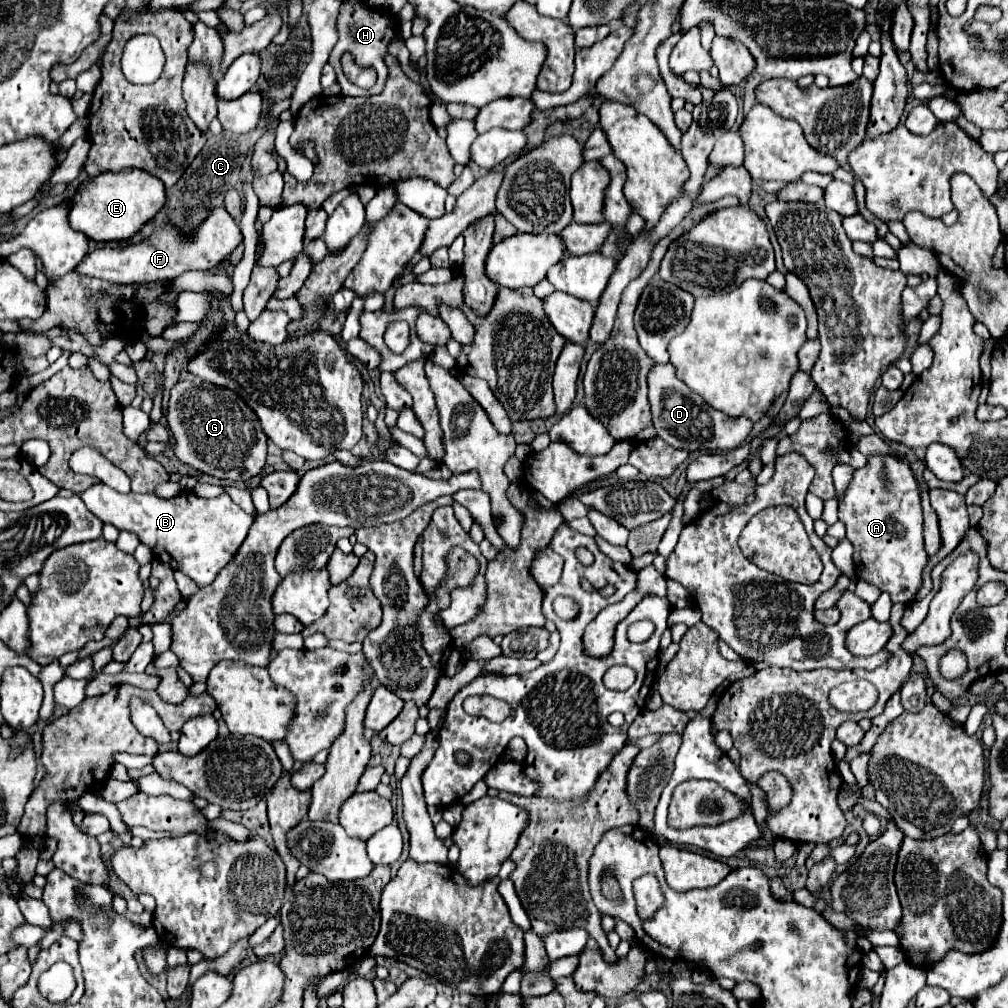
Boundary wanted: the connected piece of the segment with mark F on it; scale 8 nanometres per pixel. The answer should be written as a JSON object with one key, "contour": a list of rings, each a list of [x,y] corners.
{"contour":[[[215,207],[193,231],[181,231],[173,221],[165,221],[165,225],[159,225],[151,237],[135,245],[95,249],[93,253],[89,253],[89,257],[85,257],[85,261],[81,261],[81,265],[77,265],[77,271],[111,283],[173,281],[185,271],[211,269],[219,261],[227,259],[241,243],[241,239],[243,235],[235,219],[225,211],[225,207]]]}

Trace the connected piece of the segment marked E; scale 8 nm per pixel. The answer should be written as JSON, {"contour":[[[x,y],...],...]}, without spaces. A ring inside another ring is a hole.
{"contour":[[[125,169],[125,173],[105,173],[105,177],[91,177],[79,185],[71,201],[73,209],[69,211],[69,225],[73,225],[73,229],[95,241],[121,241],[135,235],[139,227],[161,209],[165,203],[165,187],[149,173]]]}

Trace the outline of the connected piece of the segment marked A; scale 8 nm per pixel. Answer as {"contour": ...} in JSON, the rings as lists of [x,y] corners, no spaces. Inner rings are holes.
{"contour":[[[867,457],[863,469],[853,471],[853,479],[845,493],[839,497],[839,519],[847,527],[847,539],[855,547],[855,573],[859,579],[873,583],[881,591],[887,591],[895,603],[911,603],[915,591],[921,587],[921,571],[927,563],[923,547],[923,519],[919,505],[919,485],[913,477],[911,465],[901,457]]]}

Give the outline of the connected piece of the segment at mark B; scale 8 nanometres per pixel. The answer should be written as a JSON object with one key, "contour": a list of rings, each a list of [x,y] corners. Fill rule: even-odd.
{"contour":[[[97,483],[81,493],[81,497],[89,511],[95,513],[103,523],[137,533],[141,543],[149,545],[157,559],[169,561],[173,569],[189,575],[195,583],[199,583],[199,587],[209,585],[215,575],[233,559],[249,533],[249,525],[255,521],[255,515],[245,513],[237,503],[231,501],[229,495],[203,499],[191,491],[181,491],[173,499],[159,499],[155,495],[119,493],[103,483]]]}

